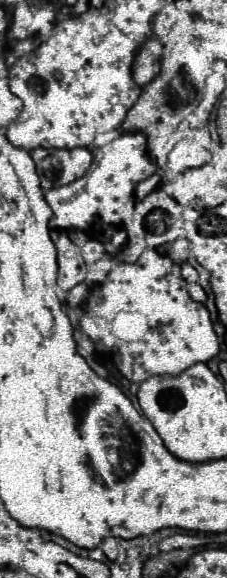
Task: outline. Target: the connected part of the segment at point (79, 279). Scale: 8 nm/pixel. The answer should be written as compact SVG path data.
M52 229L50 237L58 251L58 287L62 291L70 291L74 285L84 283L84 273L80 271L82 265L80 247L70 241L66 231L60 229Z

